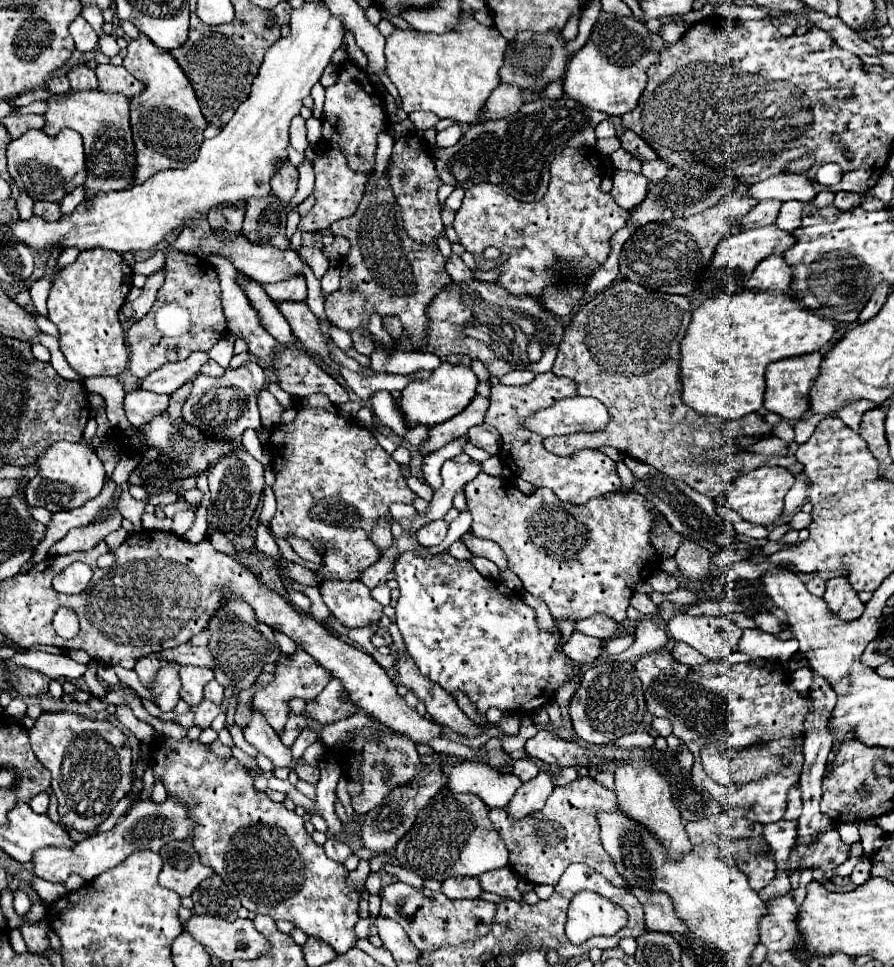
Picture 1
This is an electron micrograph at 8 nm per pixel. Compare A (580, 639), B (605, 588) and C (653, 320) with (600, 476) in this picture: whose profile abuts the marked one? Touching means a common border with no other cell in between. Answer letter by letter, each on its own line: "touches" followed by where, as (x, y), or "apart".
A: apart
B: touches (572, 502)
C: touches (568, 455)

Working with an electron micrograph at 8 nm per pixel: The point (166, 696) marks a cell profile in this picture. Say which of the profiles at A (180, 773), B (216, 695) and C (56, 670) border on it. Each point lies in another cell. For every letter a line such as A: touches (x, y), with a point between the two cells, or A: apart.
A: apart
B: apart
C: apart

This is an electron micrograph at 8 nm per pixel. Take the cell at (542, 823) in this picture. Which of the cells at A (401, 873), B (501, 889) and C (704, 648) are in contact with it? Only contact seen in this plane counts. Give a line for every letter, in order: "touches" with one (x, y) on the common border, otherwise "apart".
A: apart
B: touches (513, 871)
C: apart

